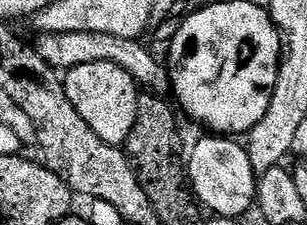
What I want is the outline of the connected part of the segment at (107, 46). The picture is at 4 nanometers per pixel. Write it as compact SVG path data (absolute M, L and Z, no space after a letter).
M43 32L36 37L35 47L39 58L47 62L55 70L68 70L75 66L87 66L91 62L113 62L137 81L138 85L147 87L157 94L165 94L170 91L171 81L166 65L161 64L141 45L140 39L128 40L127 38L115 38L115 34L91 34L90 32L76 32L75 34L55 34Z

